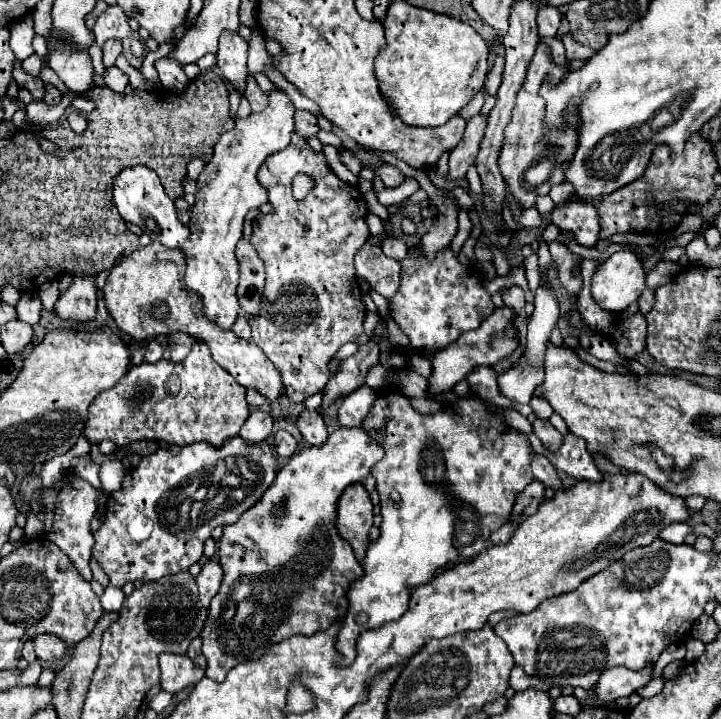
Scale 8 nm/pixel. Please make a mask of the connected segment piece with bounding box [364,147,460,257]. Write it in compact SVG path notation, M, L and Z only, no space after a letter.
M364 148L377 154L383 162L397 167L405 177L414 177L420 183L420 187L428 193L428 199L432 201L432 205L436 205L438 217L436 217L434 225L420 239L420 247L426 253L426 257L434 257L436 251L448 247L458 231L458 209L460 207L458 207L456 199L450 199L448 191L434 187L424 171L410 167L406 162L397 159L390 153Z

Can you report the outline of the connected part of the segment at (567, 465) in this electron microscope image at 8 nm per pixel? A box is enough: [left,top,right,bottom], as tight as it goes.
[528,433,604,481]

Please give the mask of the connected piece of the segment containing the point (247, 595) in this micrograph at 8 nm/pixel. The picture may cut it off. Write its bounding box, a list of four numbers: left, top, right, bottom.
[200,427,384,683]

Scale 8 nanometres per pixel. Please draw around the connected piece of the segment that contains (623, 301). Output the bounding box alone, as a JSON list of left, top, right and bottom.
[592,251,646,311]

